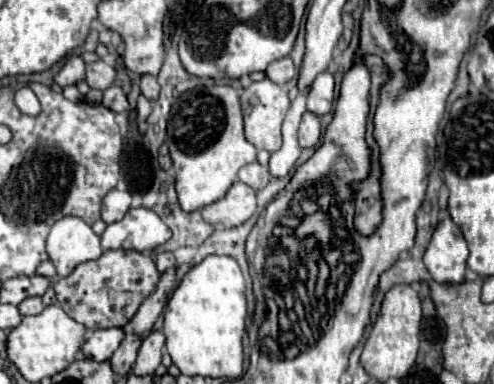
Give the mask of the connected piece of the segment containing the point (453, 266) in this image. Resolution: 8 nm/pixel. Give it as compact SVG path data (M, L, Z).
M450 216L438 222L434 236L426 248L424 264L436 282L464 282L468 246L460 228Z

